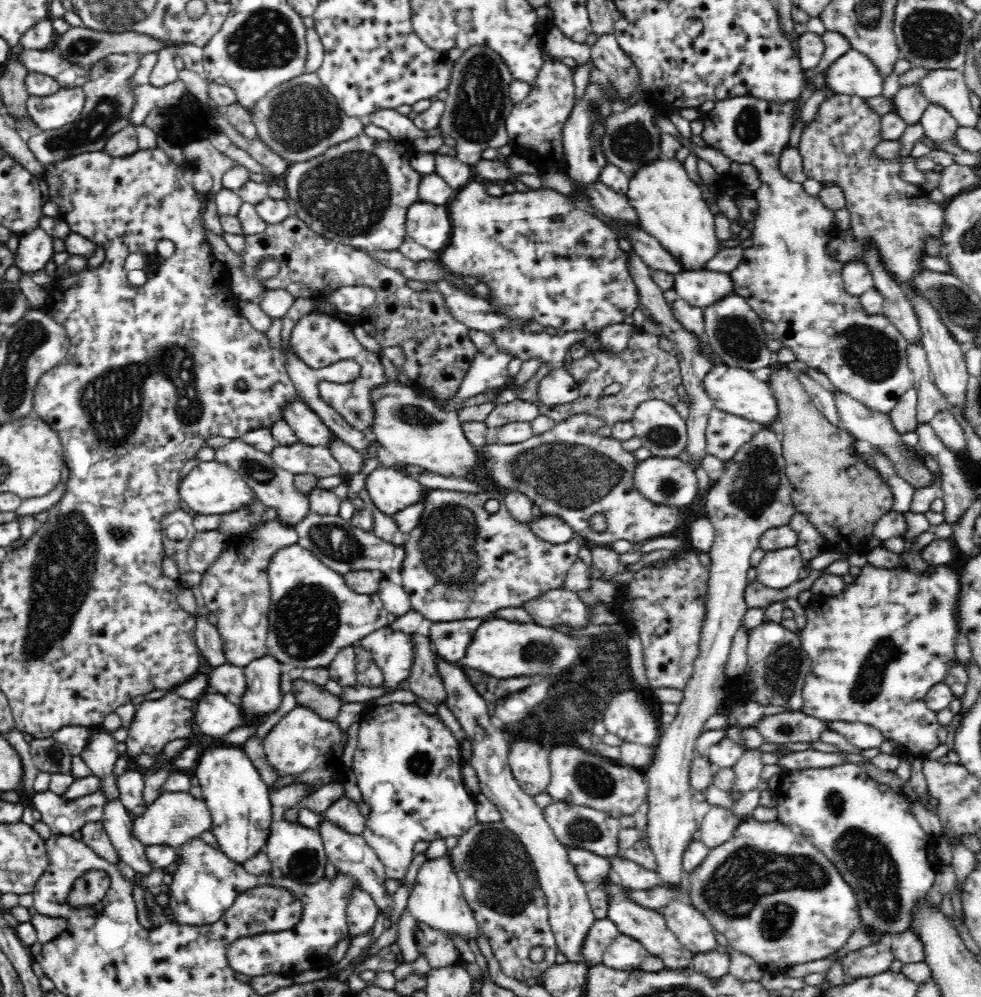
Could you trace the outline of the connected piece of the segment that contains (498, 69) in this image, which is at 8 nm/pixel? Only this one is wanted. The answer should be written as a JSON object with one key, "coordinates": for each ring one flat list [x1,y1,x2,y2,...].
{"coordinates":[[472,46,454,62,447,88,448,97,438,128,444,138,451,137,456,141,454,151,461,162,476,165,487,148,508,149,510,139,505,120,513,107,509,97,512,82,514,78,505,62,497,52,486,46]]}

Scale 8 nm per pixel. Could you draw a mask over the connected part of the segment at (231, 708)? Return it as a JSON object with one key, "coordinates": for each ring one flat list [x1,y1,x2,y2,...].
{"coordinates":[[207,692,196,706,195,726,206,736,222,739,234,728,248,724,240,706,226,699,226,695]]}

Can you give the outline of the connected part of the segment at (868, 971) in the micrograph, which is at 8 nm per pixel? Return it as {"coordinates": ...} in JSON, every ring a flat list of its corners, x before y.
{"coordinates":[[887,941,850,952,840,959,844,973,854,979,887,974,894,960,896,957]]}

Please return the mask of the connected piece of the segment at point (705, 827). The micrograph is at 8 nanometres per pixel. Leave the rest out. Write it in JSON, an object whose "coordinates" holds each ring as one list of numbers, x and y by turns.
{"coordinates":[[712,805,700,824,700,840,710,849,724,844,733,835,739,819,723,807]]}

